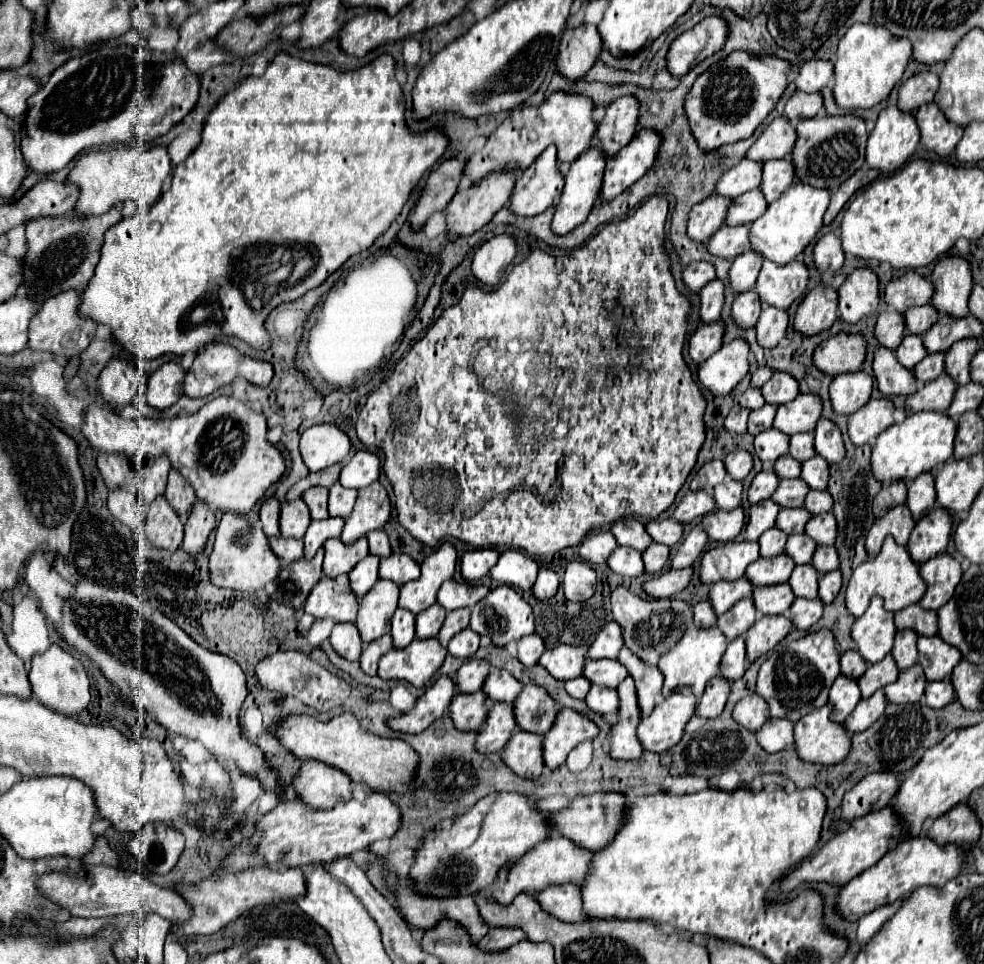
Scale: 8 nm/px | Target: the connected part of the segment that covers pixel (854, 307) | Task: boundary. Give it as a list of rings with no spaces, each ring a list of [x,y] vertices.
[[[869,267],[855,269],[839,287],[839,311],[847,323],[875,313],[879,303],[879,279]]]

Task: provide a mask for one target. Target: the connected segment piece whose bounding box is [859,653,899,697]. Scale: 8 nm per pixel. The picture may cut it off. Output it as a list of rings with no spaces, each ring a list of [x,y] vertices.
[[[889,653],[889,655],[885,655],[883,661],[869,665],[867,671],[863,673],[863,677],[859,679],[859,687],[861,687],[863,697],[869,697],[877,689],[897,681],[897,677],[899,677],[899,669],[897,669],[897,665],[893,665],[893,655]]]

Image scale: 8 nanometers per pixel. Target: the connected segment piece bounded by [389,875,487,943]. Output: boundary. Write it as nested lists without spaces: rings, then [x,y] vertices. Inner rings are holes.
[[[409,875],[403,877],[389,877],[389,885],[393,885],[393,889],[397,889],[397,905],[401,909],[401,915],[405,917],[405,921],[413,927],[421,927],[421,929],[429,929],[433,927],[439,919],[455,919],[461,925],[465,925],[469,929],[469,935],[479,943],[481,937],[487,933],[487,925],[483,923],[477,905],[473,901],[471,895],[457,895],[457,897],[429,897],[423,895],[419,891],[415,891],[415,881]]]

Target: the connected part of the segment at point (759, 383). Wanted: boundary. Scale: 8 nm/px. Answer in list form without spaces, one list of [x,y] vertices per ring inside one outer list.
[[[759,367],[759,369],[753,373],[751,385],[753,385],[753,387],[763,387],[763,383],[767,383],[771,375],[773,375],[773,371],[771,371],[769,367]]]

